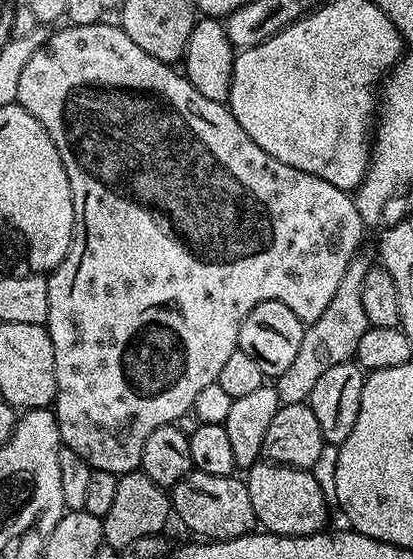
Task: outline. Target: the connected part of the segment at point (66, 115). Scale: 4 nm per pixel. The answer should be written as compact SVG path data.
M99 21L81 26L71 24L63 26L65 27L62 30L53 29L41 47L34 52L30 60L27 60L26 66L22 70L22 76L19 77L16 96L18 105L26 108L26 112L30 112L30 116L34 116L34 120L38 120L38 124L42 124L42 128L46 128L50 140L54 140L54 148L58 148L58 156L62 156L62 168L66 168L66 176L70 180L70 196L74 200L72 243L68 249L68 255L62 260L62 264L51 271L48 278L50 312L46 325L50 332L50 340L54 344L54 368L58 380L54 413L60 429L60 441L67 449L78 452L78 456L82 456L82 460L86 460L93 470L110 472L119 476L133 473L139 467L142 460L142 448L146 448L146 436L150 436L150 432L154 432L154 428L173 425L178 420L178 416L191 411L198 392L202 392L202 388L206 388L206 384L214 384L218 380L218 372L222 372L230 352L234 352L238 348L236 341L240 331L240 322L246 320L246 316L259 302L279 300L282 304L286 304L286 308L290 308L294 312L294 316L298 316L298 320L302 320L305 324L316 322L318 316L322 316L322 312L326 312L326 308L330 308L330 300L334 300L334 292L338 292L338 284L342 284L342 276L346 276L346 268L350 268L353 258L361 249L360 241L364 238L366 223L362 220L362 216L358 216L356 199L349 191L334 188L334 184L330 184L310 172L290 168L290 164L282 164L282 160L274 160L274 156L262 152L262 148L258 148L258 144L254 144L254 140L250 140L250 136L246 136L246 132L242 132L242 124L238 124L238 120L234 120L231 110L225 103L206 100L206 96L202 96L202 92L198 92L198 88L191 86L179 69L150 56L150 52L142 52L142 48L138 48L138 44L134 44L134 40L130 40L130 36L126 36L122 27L110 28L109 25Z

